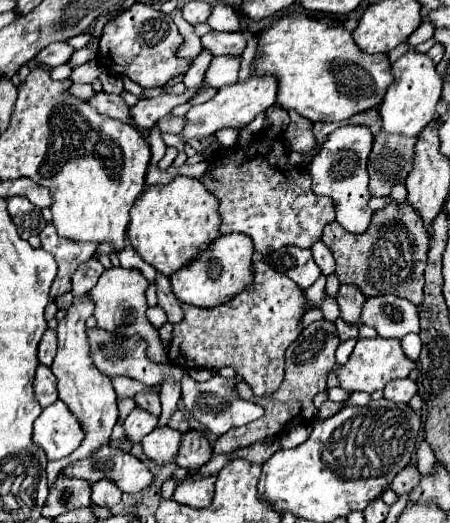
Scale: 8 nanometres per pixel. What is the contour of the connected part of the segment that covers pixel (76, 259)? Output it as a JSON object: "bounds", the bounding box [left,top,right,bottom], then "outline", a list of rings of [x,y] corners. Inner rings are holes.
{"bounds":[39,225,97,297],"outline":[[[47,225],[39,233],[39,237],[41,237],[41,247],[45,251],[49,251],[57,261],[59,271],[51,285],[51,297],[59,297],[59,295],[71,291],[71,275],[83,261],[87,261],[89,257],[95,255],[97,243],[77,243],[77,241],[63,239],[57,235],[53,225]]]}

